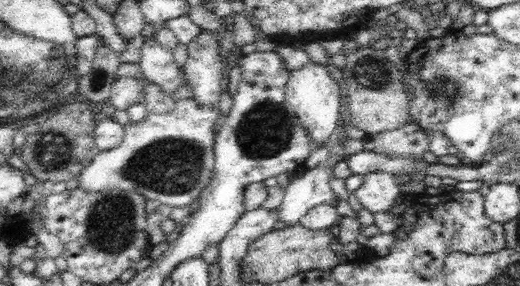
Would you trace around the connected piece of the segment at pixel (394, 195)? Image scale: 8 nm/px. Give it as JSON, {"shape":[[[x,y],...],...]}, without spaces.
{"shape":[[[371,172],[364,175],[361,187],[353,194],[359,200],[361,207],[371,213],[391,210],[404,196],[396,176],[387,172]]]}

